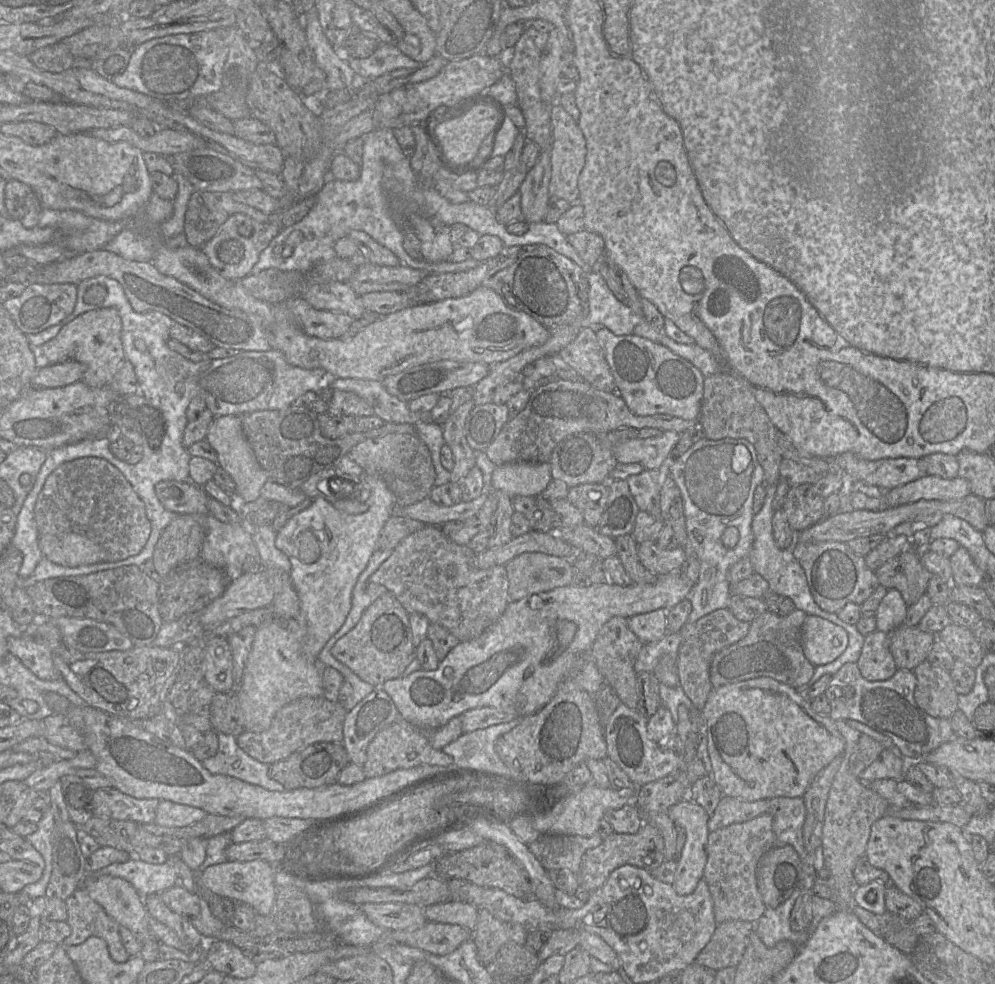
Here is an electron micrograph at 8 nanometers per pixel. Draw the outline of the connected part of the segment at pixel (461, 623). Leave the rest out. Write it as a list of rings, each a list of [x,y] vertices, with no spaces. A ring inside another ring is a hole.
[[[425,525],[400,541],[391,555],[373,573],[371,582],[384,586],[408,614],[423,614],[430,623],[441,625],[460,642],[469,641],[489,628],[504,613],[510,603],[505,566],[494,566],[483,570],[474,569],[471,567],[471,560],[475,555],[476,553],[467,545],[460,546],[452,542],[438,526]]]

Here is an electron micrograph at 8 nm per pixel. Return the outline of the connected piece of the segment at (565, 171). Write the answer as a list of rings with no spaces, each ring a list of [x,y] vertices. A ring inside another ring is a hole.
[[[556,102],[551,108],[551,126],[553,142],[551,147],[549,195],[550,197],[563,199],[572,205],[579,202],[578,178],[585,165],[586,141],[578,124]]]

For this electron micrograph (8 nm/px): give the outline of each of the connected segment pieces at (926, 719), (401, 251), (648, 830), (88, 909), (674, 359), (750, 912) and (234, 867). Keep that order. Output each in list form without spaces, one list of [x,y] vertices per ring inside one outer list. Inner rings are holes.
[[[856,663],[844,664],[836,672],[825,691],[825,696],[831,705],[830,718],[837,720],[856,720],[873,730],[889,737],[893,748],[908,762],[923,760],[926,755],[937,749],[940,745],[955,737],[950,719],[930,716],[916,704],[914,691],[916,676],[913,671],[898,669],[888,680],[868,681],[860,673]]]
[[[376,128],[363,136],[363,158],[360,165],[360,177],[356,181],[341,181],[329,177],[320,191],[315,195],[315,204],[309,213],[299,222],[282,229],[269,245],[260,253],[259,259],[249,275],[256,275],[264,270],[308,272],[318,262],[328,261],[337,257],[335,243],[353,231],[363,231],[372,239],[386,247],[396,255],[401,265],[424,270],[427,274],[464,272],[479,266],[482,262],[469,259],[464,262],[442,262],[433,265],[426,260],[412,258],[403,247],[403,235],[391,215],[392,210],[408,220],[412,213],[420,213],[426,217],[437,219],[442,224],[451,227],[463,224],[476,231],[481,236],[496,236],[505,247],[544,244],[557,253],[566,256],[577,264],[584,274],[595,271],[578,255],[562,234],[557,224],[545,222],[530,223],[528,231],[522,236],[510,234],[506,226],[499,223],[496,210],[490,206],[481,206],[473,202],[460,204],[450,203],[426,180],[421,180],[412,170],[410,160],[406,157],[393,133],[393,129]],[[300,231],[304,241],[291,247],[286,241],[291,233]]]
[[[644,822],[637,833],[611,833],[603,842],[587,850],[582,856],[578,878],[580,886],[595,891],[609,878],[610,874],[622,865],[632,865],[652,872],[665,861],[665,843],[660,831],[648,822]]]
[[[83,886],[68,897],[66,907],[68,914],[66,921],[71,927],[71,934],[63,941],[64,946],[79,945],[89,937],[96,936],[106,941],[109,954],[114,961],[124,963],[132,957],[128,954],[121,941],[119,933],[121,926],[119,923],[111,918],[105,910],[89,896]]]
[[[604,327],[596,336],[615,380],[616,393],[633,414],[667,414],[697,421],[704,393],[704,376],[692,363],[660,343],[634,334],[616,336]]]
[[[768,812],[752,820],[735,823],[710,832],[703,879],[713,899],[717,924],[731,920],[757,922],[766,910],[757,883],[757,867],[763,855],[776,845],[773,817]]]
[[[225,861],[209,866],[201,877],[202,884],[214,895],[251,906],[258,915],[273,916],[276,891],[275,866],[263,861]]]

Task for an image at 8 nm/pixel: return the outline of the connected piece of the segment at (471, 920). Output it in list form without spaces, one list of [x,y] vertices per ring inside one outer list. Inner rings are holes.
[[[462,901],[437,903],[425,907],[423,910],[427,921],[457,924],[472,932],[479,918],[479,909],[470,903]]]

